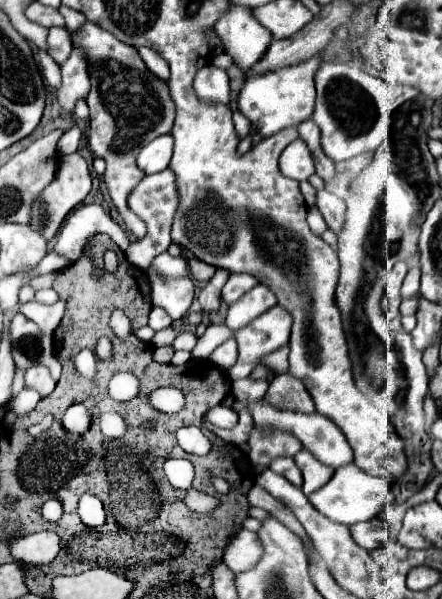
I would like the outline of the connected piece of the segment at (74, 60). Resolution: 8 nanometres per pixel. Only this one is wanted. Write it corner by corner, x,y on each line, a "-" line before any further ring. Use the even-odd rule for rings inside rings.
73,49
69,61
61,65
61,75
63,75
63,85
57,91
57,99
67,109
73,113
73,107
79,97
87,97
91,89
89,81
89,71
87,71
87,55
83,49

